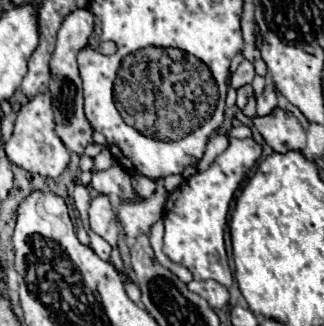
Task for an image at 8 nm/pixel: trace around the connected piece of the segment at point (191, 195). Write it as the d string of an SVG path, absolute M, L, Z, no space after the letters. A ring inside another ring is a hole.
M230 138L230 146L206 172L194 174L168 196L164 216L164 252L172 262L188 268L194 280L216 280L226 288L232 286L232 272L224 248L224 230L234 192L246 178L246 172L258 162L260 154L262 148L252 138Z

